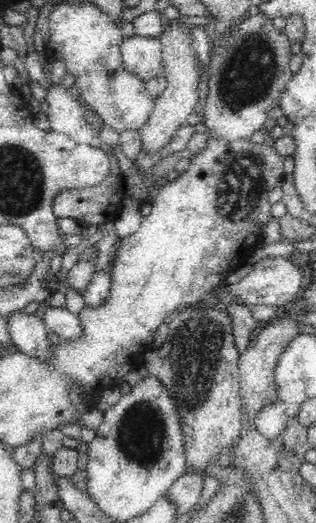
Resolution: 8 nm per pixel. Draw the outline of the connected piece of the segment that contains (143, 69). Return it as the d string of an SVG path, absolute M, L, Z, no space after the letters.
M135 35L125 37L121 41L121 58L124 66L145 82L162 74L161 50L162 42L158 37Z

